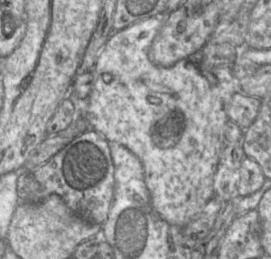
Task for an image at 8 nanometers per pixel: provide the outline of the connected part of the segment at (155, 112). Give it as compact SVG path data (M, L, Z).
M155 16L111 34L91 70L94 76L94 85L86 101L84 117L88 123L89 129L97 131L108 142L116 142L123 145L138 157L143 166L144 182L149 192L153 208L168 224L184 228L202 211L207 202L214 197L214 176L217 171L221 153L227 144L224 137L225 125L229 120L227 110L232 96L239 91L239 83L235 79L232 68L230 67L206 69L202 62L200 66L196 66L188 59L180 60L173 66L167 68L158 67L152 64L149 60L148 52L153 39L158 34L163 24L164 16Z

